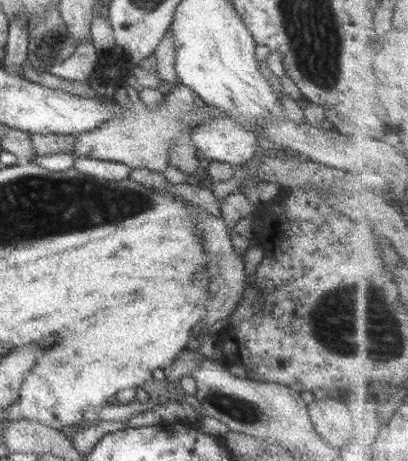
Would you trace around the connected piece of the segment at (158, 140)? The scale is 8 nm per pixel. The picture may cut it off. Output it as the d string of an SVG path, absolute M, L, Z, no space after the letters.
M177 80L178 86L165 95L160 107L153 109L136 99L133 87L125 82L119 82L113 97L124 108L122 117L103 122L97 128L87 132L81 132L75 137L75 155L120 162L129 168L147 168L153 172L164 173L170 166L169 149L175 147L180 139L188 137L190 131L187 125L180 124L180 116L186 114L194 106L206 106L206 102L189 87L183 86Z

